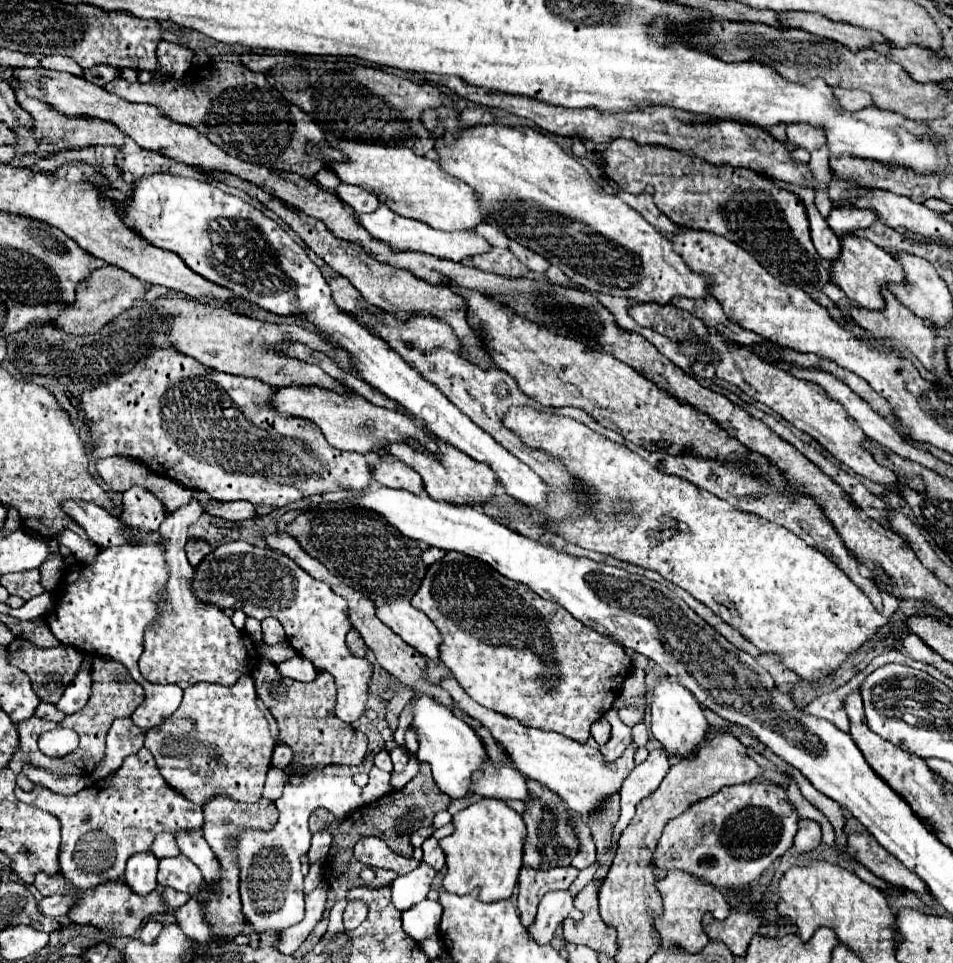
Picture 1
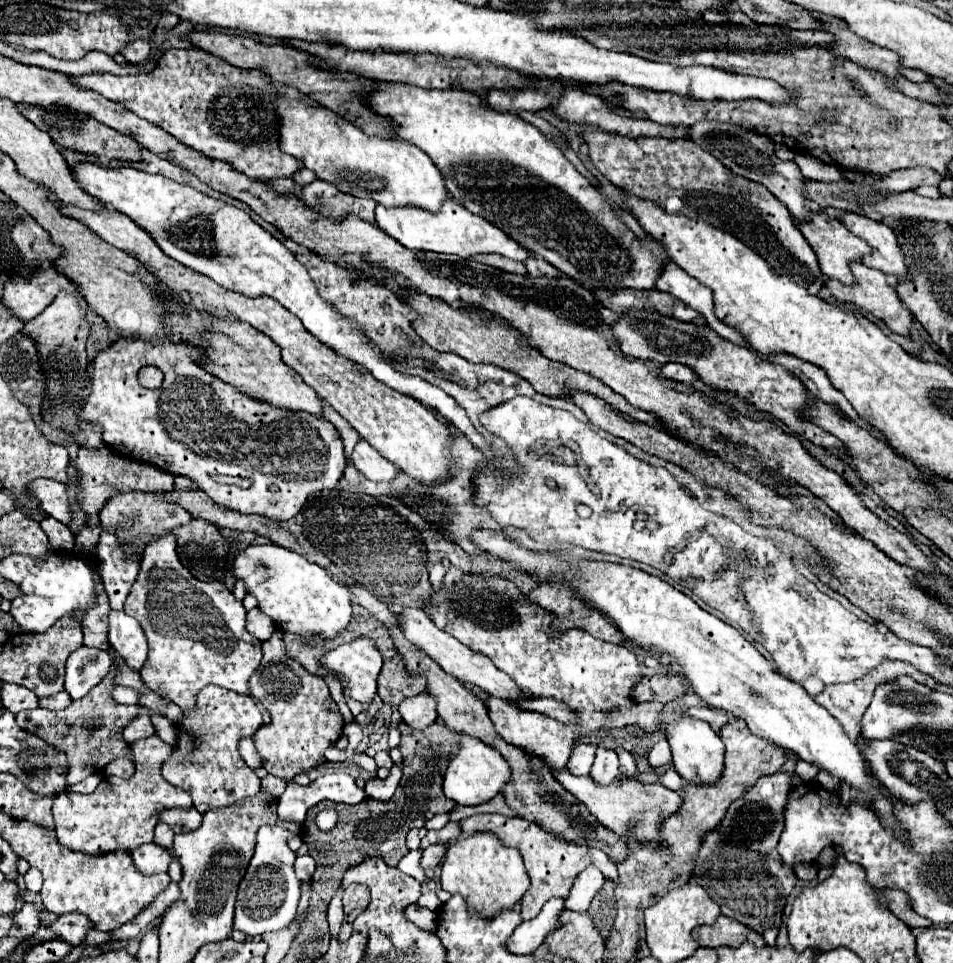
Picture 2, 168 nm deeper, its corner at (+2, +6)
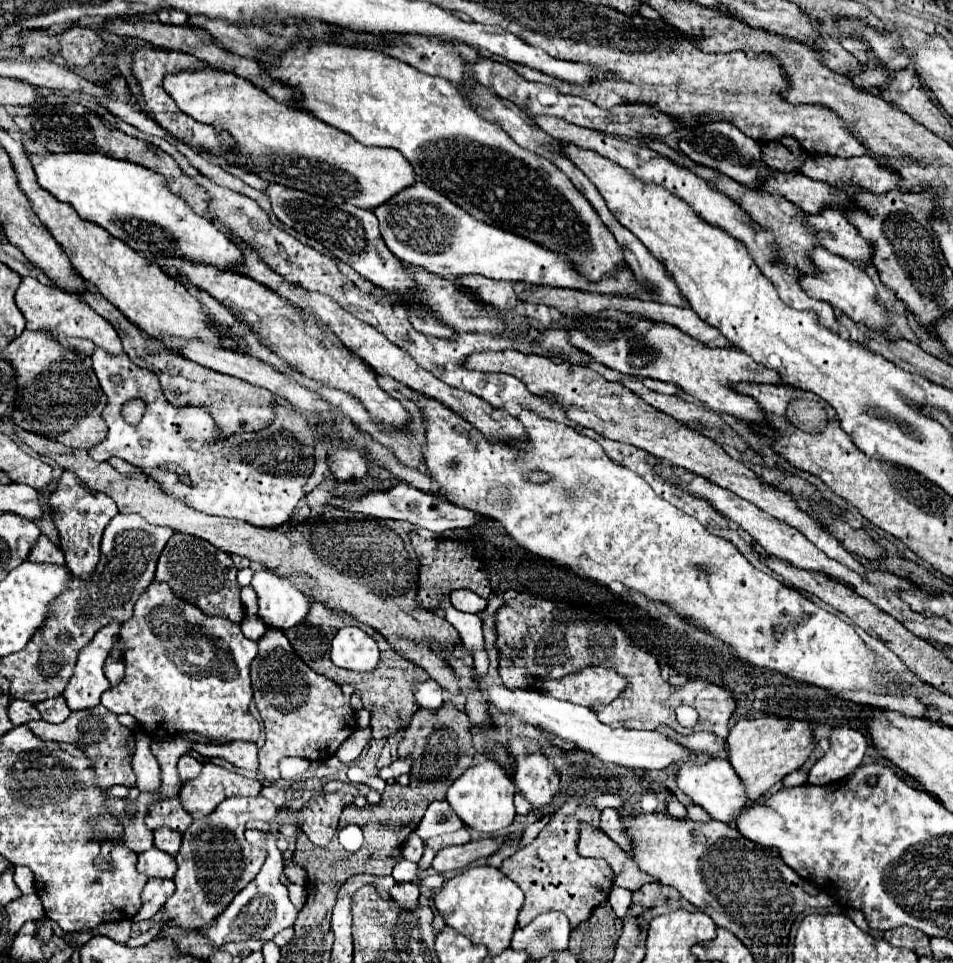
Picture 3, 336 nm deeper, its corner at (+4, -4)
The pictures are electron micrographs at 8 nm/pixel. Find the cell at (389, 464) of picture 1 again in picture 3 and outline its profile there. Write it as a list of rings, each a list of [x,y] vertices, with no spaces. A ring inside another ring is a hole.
[[[355,450],[329,452],[327,464],[337,480],[361,480],[365,476],[365,460]]]

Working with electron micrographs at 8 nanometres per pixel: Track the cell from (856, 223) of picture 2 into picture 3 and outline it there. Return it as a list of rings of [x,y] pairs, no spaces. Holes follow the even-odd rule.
[[[827,208],[823,210],[823,214],[807,214],[803,220],[807,222],[807,226],[811,226],[811,230],[815,230],[815,234],[831,234],[831,238],[819,238],[821,246],[829,252],[839,254],[849,262],[859,262],[861,266],[867,266],[871,262],[871,244],[859,236],[857,228],[851,226],[845,212],[841,212],[839,208]]]

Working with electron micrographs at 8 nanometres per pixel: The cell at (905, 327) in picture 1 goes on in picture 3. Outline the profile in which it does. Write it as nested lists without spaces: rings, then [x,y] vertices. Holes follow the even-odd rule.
[[[813,248],[811,260],[815,262],[819,274],[801,274],[799,272],[803,290],[809,296],[813,296],[817,300],[827,300],[831,306],[835,306],[843,314],[847,314],[853,322],[863,322],[865,326],[869,326],[873,330],[885,330],[885,326],[889,324],[887,312],[883,310],[883,306],[879,306],[875,302],[875,284],[871,282],[871,278],[865,274],[865,270],[861,266],[847,262],[845,258],[839,258],[837,254],[831,254],[825,248]]]

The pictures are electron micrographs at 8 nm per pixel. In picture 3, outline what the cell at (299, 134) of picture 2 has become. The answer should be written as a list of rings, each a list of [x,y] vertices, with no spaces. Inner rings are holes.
[[[211,68],[187,70],[167,74],[163,88],[167,88],[167,94],[181,112],[231,134],[235,142],[231,154],[239,158],[239,164],[249,166],[251,174],[267,182],[317,194],[331,202],[349,202],[357,208],[373,210],[417,178],[401,152],[363,146],[309,112],[273,100],[267,92],[235,74]]]

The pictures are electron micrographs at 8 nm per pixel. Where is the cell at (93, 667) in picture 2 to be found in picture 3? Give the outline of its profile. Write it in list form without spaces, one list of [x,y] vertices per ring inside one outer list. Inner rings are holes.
[[[111,622],[103,626],[87,648],[79,652],[79,660],[75,664],[73,676],[63,692],[67,706],[71,710],[87,710],[99,704],[101,694],[109,688],[109,680],[103,674],[103,662],[111,654],[115,638],[119,636],[121,624]]]

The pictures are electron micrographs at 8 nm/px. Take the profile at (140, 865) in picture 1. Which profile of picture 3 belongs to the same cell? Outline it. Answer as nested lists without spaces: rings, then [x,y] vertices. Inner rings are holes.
[[[151,848],[139,854],[137,870],[147,876],[155,876],[155,878],[173,878],[177,864],[175,864],[175,858],[169,856],[167,852]]]

